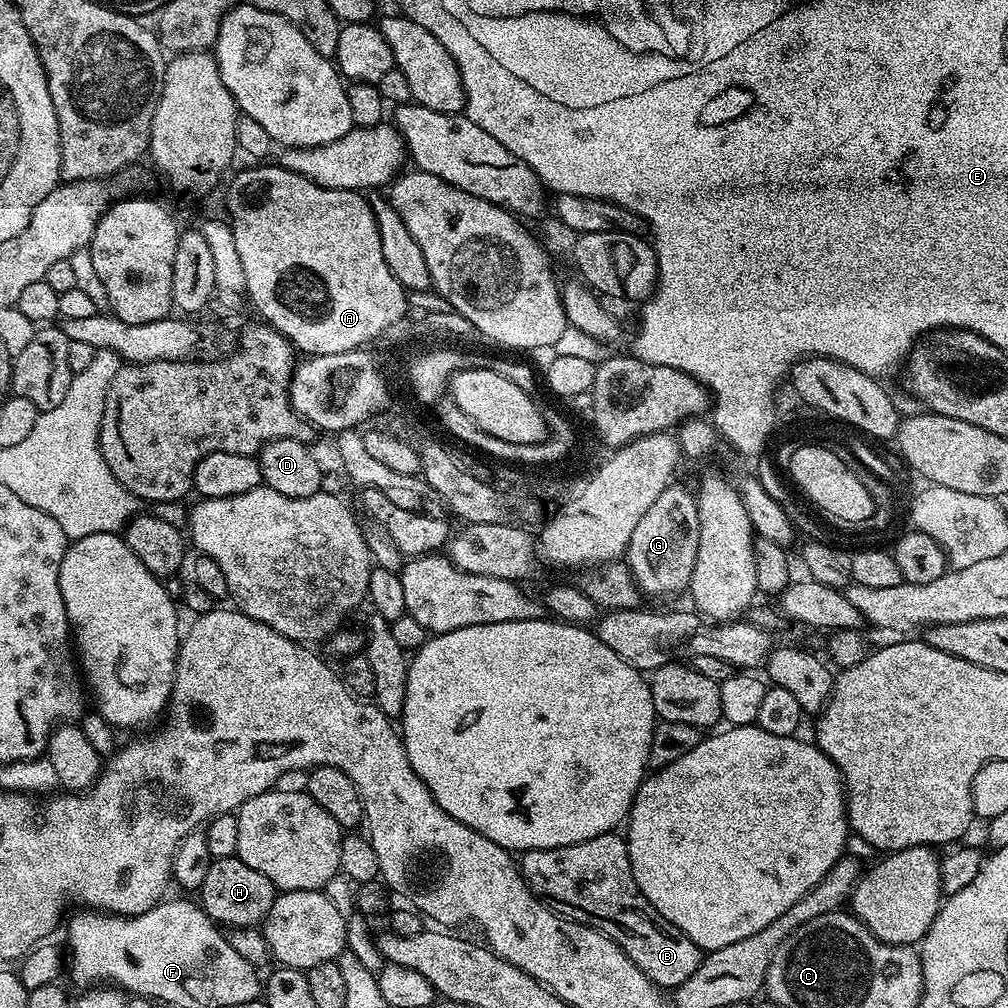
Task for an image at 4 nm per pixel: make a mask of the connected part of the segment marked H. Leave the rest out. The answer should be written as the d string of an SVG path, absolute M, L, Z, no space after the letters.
M231 856L212 861L210 870L206 870L206 882L202 882L198 889L198 903L217 925L250 928L267 918L270 906L276 901L277 895L278 889L272 885L270 878L258 874L258 870L250 870L246 862Z

